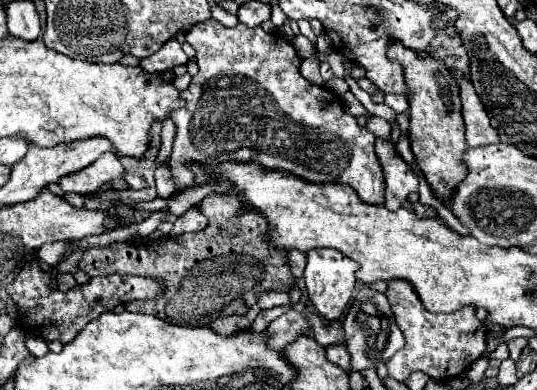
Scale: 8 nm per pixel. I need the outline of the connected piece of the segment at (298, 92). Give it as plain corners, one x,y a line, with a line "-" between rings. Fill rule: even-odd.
210,19
204,25
194,25
186,33
186,43
196,51
198,73
192,77
188,89
180,93
186,99
186,107
172,111
176,137
170,165
180,189
194,187
194,175
184,167
184,161
260,161
268,169
284,169
306,181
346,183
364,203
384,205
384,173
374,153
376,137
366,127
360,129
356,125
356,119
340,107
340,99
334,93
308,83
300,75
300,59
290,41
282,35
266,33
262,27
250,29
238,23
228,29

